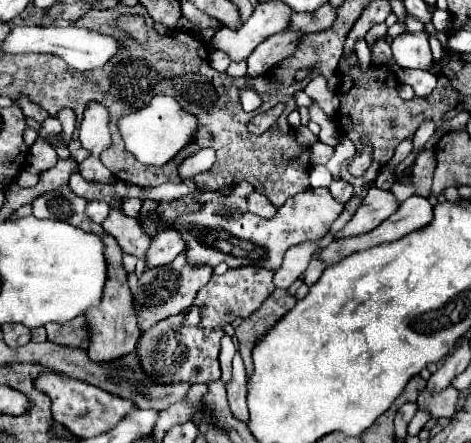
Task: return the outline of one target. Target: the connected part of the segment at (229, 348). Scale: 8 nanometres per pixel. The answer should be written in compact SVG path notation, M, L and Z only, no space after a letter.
M222 337L222 349L220 349L220 367L222 367L221 380L227 384L232 378L232 357L236 353L236 345L230 337Z

